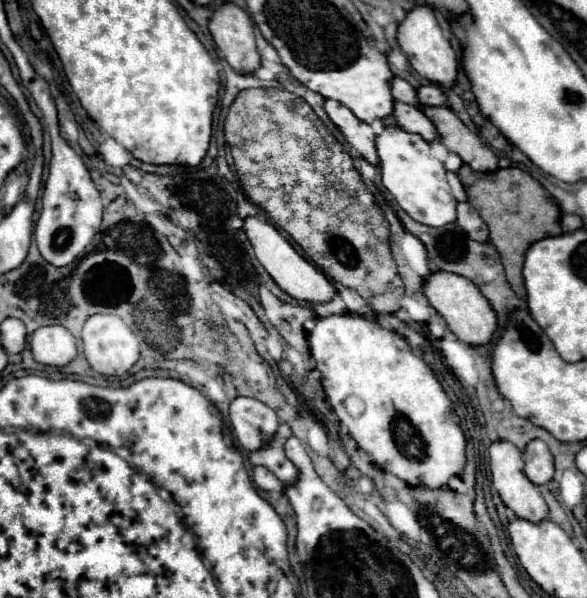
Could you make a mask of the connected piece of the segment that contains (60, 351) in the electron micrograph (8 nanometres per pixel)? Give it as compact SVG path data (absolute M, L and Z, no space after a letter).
M61 324L41 326L29 340L33 358L47 366L65 366L77 356L73 334Z

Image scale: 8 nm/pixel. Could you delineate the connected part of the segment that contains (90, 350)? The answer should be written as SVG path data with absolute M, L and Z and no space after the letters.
M93 314L81 332L83 354L89 366L105 376L121 376L125 374L139 358L139 340L135 332L115 314Z

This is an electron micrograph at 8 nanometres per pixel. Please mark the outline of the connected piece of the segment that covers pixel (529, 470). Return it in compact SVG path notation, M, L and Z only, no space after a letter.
M531 440L523 450L525 474L533 484L547 484L553 478L553 456L545 442Z

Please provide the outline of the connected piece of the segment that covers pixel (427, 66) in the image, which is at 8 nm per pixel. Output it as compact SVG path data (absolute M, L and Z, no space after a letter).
M415 6L407 18L399 24L397 30L397 40L401 50L407 54L411 66L415 68L415 72L443 88L453 88L457 84L457 70L459 70L459 60L457 54L451 46L451 42L443 36L441 26L435 20L435 14L429 6Z

